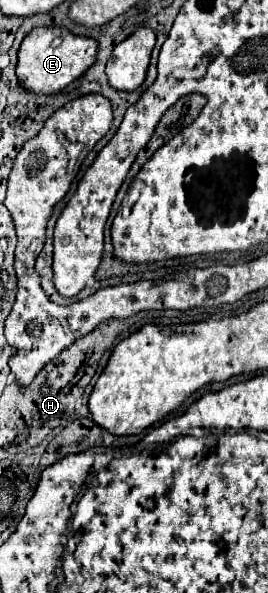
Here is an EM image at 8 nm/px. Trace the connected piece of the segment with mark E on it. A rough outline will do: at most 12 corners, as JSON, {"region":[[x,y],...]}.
{"region":[[64,27],[32,29],[18,81],[58,93],[96,59],[98,43]]}

